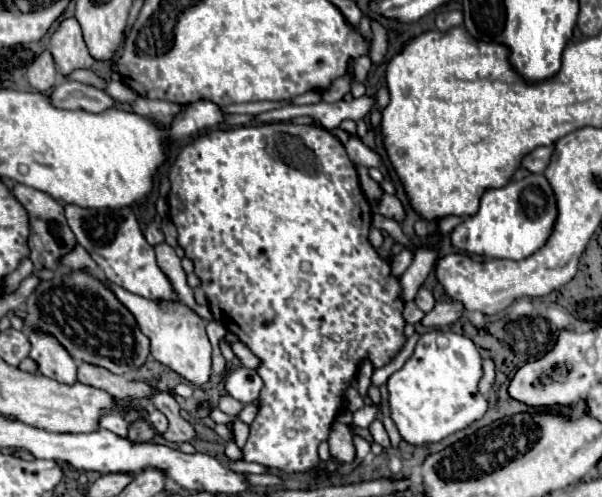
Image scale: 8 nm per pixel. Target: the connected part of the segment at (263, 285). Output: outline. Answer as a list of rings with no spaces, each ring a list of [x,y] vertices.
[[[287,121],[287,123],[271,123],[271,125],[237,127],[237,129],[227,129],[227,131],[225,131],[225,129],[209,131],[209,133],[205,133],[205,135],[197,137],[195,141],[191,141],[189,145],[185,145],[185,147],[179,151],[177,159],[173,161],[173,165],[171,165],[171,169],[169,169],[169,179],[171,179],[169,215],[171,215],[171,221],[173,221],[175,227],[177,227],[179,245],[183,247],[185,255],[193,261],[193,265],[195,265],[195,261],[197,261],[195,273],[197,273],[197,277],[201,279],[201,289],[203,289],[205,295],[207,295],[207,301],[209,301],[209,309],[211,309],[211,313],[213,313],[213,319],[217,319],[221,325],[225,325],[225,329],[227,329],[229,333],[237,335],[239,341],[245,343],[245,345],[253,351],[253,355],[261,361],[261,365],[257,367],[257,373],[259,373],[259,377],[263,379],[265,385],[263,385],[263,389],[261,389],[261,393],[259,393],[259,413],[257,413],[257,417],[255,417],[255,421],[253,421],[253,425],[251,425],[249,439],[247,439],[247,445],[245,445],[245,449],[243,449],[243,459],[245,459],[245,461],[259,463],[259,465],[269,467],[269,469],[277,469],[277,471],[281,471],[281,473],[289,473],[289,475],[291,475],[291,473],[317,471],[317,467],[321,465],[321,459],[319,459],[319,453],[317,453],[319,443],[329,439],[333,421],[335,421],[337,415],[345,409],[345,391],[355,383],[357,373],[359,373],[359,365],[361,365],[363,361],[371,361],[371,365],[373,365],[375,369],[377,369],[377,367],[383,367],[383,365],[385,365],[387,361],[391,361],[391,357],[395,357],[395,353],[399,353],[399,349],[403,349],[403,345],[405,345],[405,333],[403,333],[403,331],[405,331],[405,319],[403,319],[403,307],[405,307],[405,303],[403,303],[403,299],[401,299],[401,281],[399,281],[399,277],[391,277],[391,263],[385,261],[385,259],[381,259],[379,253],[375,251],[375,247],[369,243],[369,227],[371,227],[371,215],[373,215],[373,213],[371,213],[371,205],[367,203],[367,199],[365,199],[365,195],[363,195],[363,191],[361,191],[361,187],[359,187],[359,179],[357,179],[355,165],[349,161],[349,157],[347,157],[347,153],[345,153],[345,147],[343,147],[329,131],[319,129],[319,127],[313,127],[313,125],[293,125],[293,123]]]

